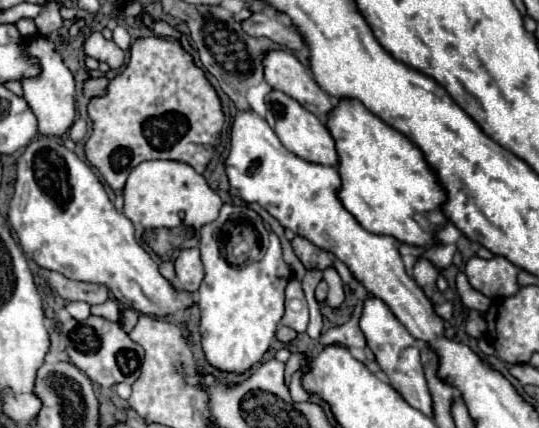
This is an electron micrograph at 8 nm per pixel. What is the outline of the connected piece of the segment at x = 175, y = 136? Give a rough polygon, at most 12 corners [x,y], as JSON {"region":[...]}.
{"region":[[136,38],[90,100],[86,160],[202,174],[226,122],[180,40]]}

